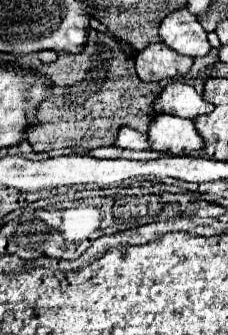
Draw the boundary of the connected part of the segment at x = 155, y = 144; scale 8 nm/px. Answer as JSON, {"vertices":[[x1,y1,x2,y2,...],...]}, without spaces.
{"vertices":[[158,114,148,128,150,148,162,154,190,154,204,146,194,122,172,114]]}

